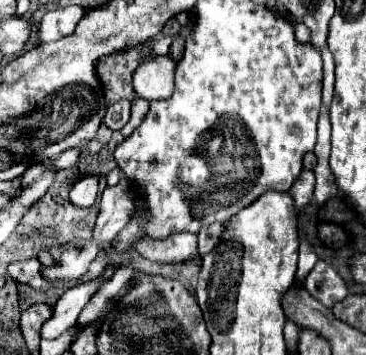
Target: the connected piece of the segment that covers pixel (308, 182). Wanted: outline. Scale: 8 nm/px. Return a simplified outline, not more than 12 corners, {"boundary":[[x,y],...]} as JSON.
{"boundary":[[301,171],[289,193],[297,209],[311,201],[315,175]]}

